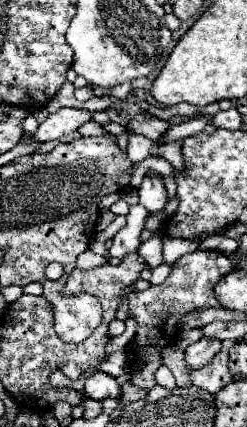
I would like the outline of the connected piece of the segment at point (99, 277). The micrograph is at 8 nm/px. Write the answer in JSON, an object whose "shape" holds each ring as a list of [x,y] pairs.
{"shape":[[[139,254],[125,256],[119,266],[103,264],[89,270],[73,270],[69,274],[69,280],[65,284],[67,294],[79,294],[89,292],[95,294],[101,304],[103,312],[117,312],[123,290],[133,286],[139,280],[139,272],[145,268],[145,260]]]}

